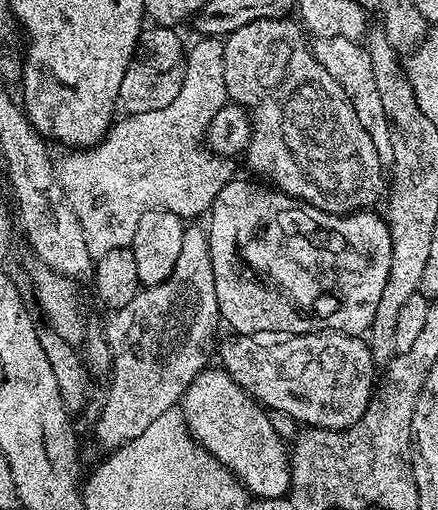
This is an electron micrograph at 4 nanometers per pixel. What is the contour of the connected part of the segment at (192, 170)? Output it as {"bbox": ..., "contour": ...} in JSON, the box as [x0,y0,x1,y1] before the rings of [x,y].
{"bbox":[56,37,231,256],"contour":[[[202,37],[197,41],[201,42],[195,43],[190,50],[188,47],[184,55],[182,88],[171,104],[159,111],[118,117],[96,146],[74,149],[70,153],[73,155],[69,163],[56,167],[56,185],[64,201],[75,212],[83,230],[83,240],[94,256],[111,252],[111,248],[132,247],[135,228],[143,212],[170,210],[189,220],[196,219],[193,218],[196,214],[204,215],[230,177],[231,173],[225,167],[228,166],[226,159],[214,156],[203,145],[205,129],[211,122],[211,116],[227,105],[221,59],[225,48],[216,38]]]}

